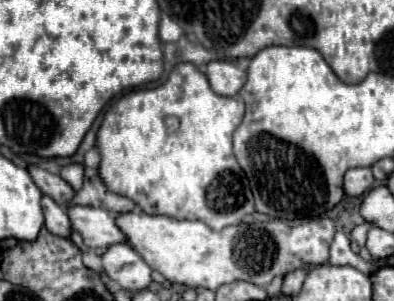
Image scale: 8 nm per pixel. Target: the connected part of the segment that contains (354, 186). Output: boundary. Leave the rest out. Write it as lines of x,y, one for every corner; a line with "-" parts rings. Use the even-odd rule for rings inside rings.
351,168
345,172
345,194
347,196
361,196
373,186
375,178
371,174
371,168

